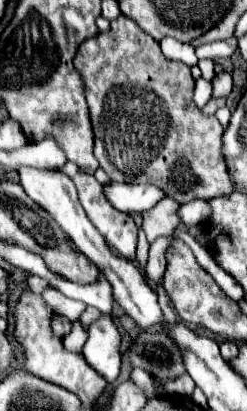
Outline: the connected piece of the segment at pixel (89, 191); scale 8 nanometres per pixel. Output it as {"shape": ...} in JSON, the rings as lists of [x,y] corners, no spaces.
{"shape":[[[66,163],[66,165],[60,167],[58,171],[62,171],[64,175],[68,175],[68,177],[74,181],[74,185],[76,185],[76,189],[78,189],[80,203],[82,203],[82,207],[84,207],[88,219],[90,219],[92,225],[104,235],[104,239],[108,241],[108,245],[110,245],[112,249],[116,249],[120,255],[124,255],[126,259],[134,259],[134,253],[136,253],[136,223],[134,223],[134,219],[132,219],[130,215],[126,215],[126,213],[116,211],[116,209],[108,203],[108,199],[106,199],[102,187],[100,187],[100,183],[94,179],[94,175],[88,175],[88,173],[84,173],[84,171],[80,171],[80,167],[76,167],[74,163]]]}

